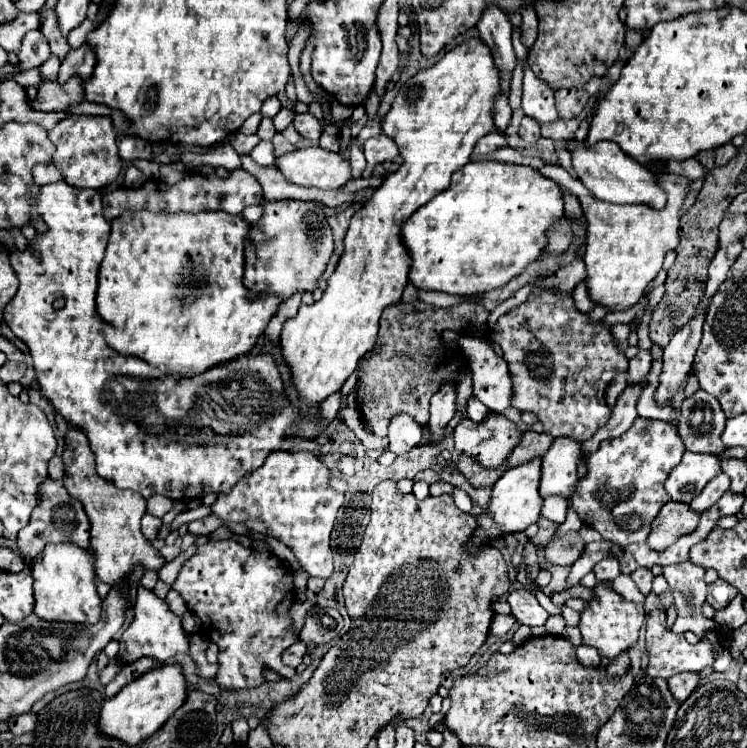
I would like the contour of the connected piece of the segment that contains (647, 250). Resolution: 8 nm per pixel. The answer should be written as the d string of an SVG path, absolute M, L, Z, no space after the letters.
M548 165L542 167L540 173L558 181L582 201L582 209L588 219L588 243L584 255L584 263L588 269L586 285L592 299L608 307L610 311L624 311L632 307L644 295L646 285L662 269L666 253L676 249L680 241L680 209L684 205L686 195L690 193L692 181L680 179L680 175L674 173L662 173L658 177L658 185L664 189L668 201L662 209L654 209L648 205L614 205L598 201L586 189L578 189L578 179L562 167Z

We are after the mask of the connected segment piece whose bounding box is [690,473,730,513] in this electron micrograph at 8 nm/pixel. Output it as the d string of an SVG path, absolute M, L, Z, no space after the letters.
M726 473L716 475L716 477L702 489L702 493L700 493L698 497L694 497L694 501L690 503L690 509L694 509L694 511L700 513L700 511L712 507L712 505L724 495L724 491L726 491L728 487L730 487L728 475L726 475Z

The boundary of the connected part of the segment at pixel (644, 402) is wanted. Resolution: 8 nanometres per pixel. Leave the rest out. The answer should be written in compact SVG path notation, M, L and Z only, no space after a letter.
M654 345L652 347L652 355L654 355L654 361L652 361L652 369L648 373L648 385L644 387L640 399L638 399L638 415L640 417L646 417L646 419L662 419L662 421L672 421L676 415L672 411L672 405L670 403L664 403L664 405L658 405L654 401L654 391L658 387L658 375L662 371L662 347L660 345Z

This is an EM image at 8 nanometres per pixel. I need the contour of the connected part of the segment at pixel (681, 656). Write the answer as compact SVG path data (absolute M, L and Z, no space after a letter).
M654 609L646 621L646 657L648 657L648 667L646 667L648 677L670 679L676 673L700 673L704 667L712 667L716 651L712 641L698 641L696 645L692 645L684 639L684 635L676 635L666 625L666 611Z

